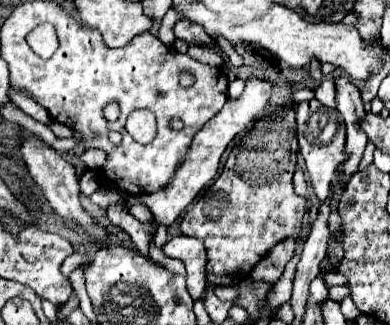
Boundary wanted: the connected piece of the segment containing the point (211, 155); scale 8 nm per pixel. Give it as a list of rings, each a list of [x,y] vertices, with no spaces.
[[[250,78],[246,82],[246,88],[244,88],[242,96],[238,100],[234,100],[234,106],[224,106],[224,110],[220,110],[218,116],[214,116],[210,122],[206,122],[194,134],[192,144],[190,144],[190,148],[186,152],[186,158],[178,166],[178,170],[176,170],[174,178],[168,182],[168,186],[162,188],[160,192],[138,196],[138,202],[152,208],[152,214],[154,214],[156,222],[160,222],[162,226],[172,226],[178,220],[178,216],[194,202],[194,198],[200,194],[200,190],[216,176],[220,156],[226,150],[226,146],[230,144],[230,140],[236,134],[240,134],[242,130],[248,130],[254,124],[254,120],[262,114],[262,110],[266,108],[266,104],[270,100],[270,94],[272,94],[272,84],[270,82]]]

